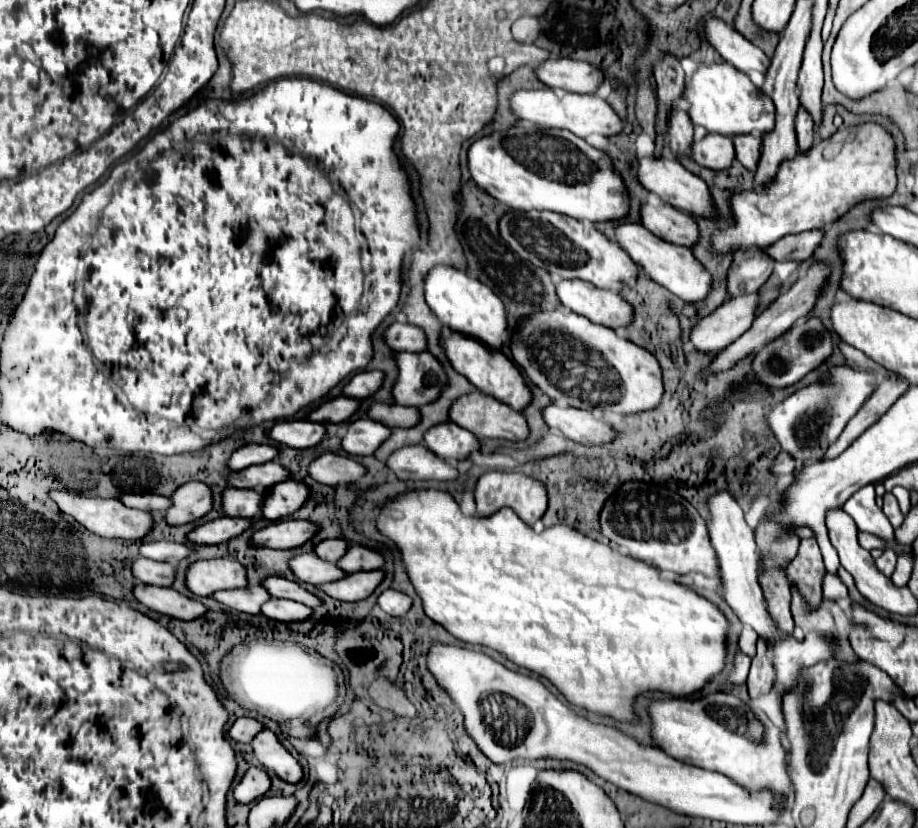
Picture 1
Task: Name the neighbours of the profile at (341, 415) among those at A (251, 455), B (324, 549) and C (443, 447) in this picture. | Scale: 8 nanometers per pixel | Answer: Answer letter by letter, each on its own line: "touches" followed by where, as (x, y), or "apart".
A: apart
B: apart
C: apart

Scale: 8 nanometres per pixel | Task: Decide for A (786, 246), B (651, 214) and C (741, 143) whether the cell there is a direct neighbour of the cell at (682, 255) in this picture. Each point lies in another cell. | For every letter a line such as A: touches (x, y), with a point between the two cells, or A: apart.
A: apart
B: touches (662, 238)
C: apart

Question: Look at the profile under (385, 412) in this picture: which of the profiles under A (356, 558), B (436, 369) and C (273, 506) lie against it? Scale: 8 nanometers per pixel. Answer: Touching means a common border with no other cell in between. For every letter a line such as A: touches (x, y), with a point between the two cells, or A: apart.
A: apart
B: touches (406, 405)
C: apart

